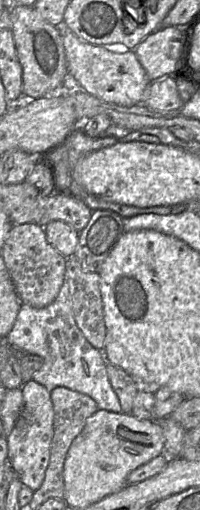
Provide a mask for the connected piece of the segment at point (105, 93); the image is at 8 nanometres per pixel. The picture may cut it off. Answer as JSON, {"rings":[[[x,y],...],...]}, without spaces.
{"rings":[[[64,22],[56,25],[56,27],[60,27],[61,30],[71,86],[81,88],[107,103],[124,107],[142,104],[143,93],[151,81],[134,50],[121,50],[111,46],[91,44],[77,37]]]}

